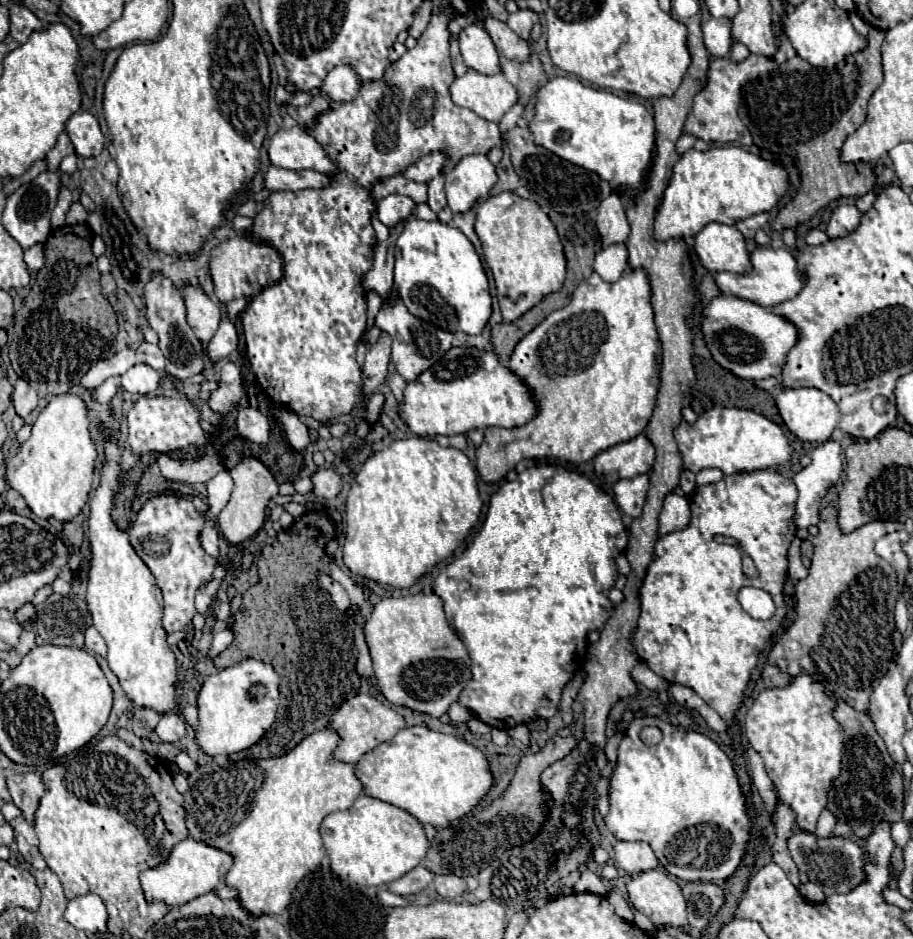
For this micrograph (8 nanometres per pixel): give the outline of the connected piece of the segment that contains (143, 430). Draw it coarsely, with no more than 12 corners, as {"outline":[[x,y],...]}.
{"outline":[[142,395],[128,411],[132,453],[206,445],[186,397]]}

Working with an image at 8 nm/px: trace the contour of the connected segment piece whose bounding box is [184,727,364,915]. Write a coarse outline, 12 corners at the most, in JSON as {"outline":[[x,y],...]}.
{"outline":[[326,727],[282,757],[196,747],[190,837],[244,909],[280,913],[364,791]]}

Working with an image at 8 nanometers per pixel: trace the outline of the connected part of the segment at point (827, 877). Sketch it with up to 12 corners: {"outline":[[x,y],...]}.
{"outline":[[798,831],[792,859],[824,895],[864,881],[864,853],[844,837]]}

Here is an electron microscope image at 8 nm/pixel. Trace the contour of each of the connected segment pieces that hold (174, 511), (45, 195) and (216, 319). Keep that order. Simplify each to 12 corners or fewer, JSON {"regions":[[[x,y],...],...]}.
{"regions":[[[150,499],[130,545],[164,595],[164,629],[194,617],[216,559],[190,499]],[[40,173],[8,197],[2,223],[24,249],[46,241],[60,185]],[[186,285],[188,325],[204,345],[222,319],[220,307]]]}

